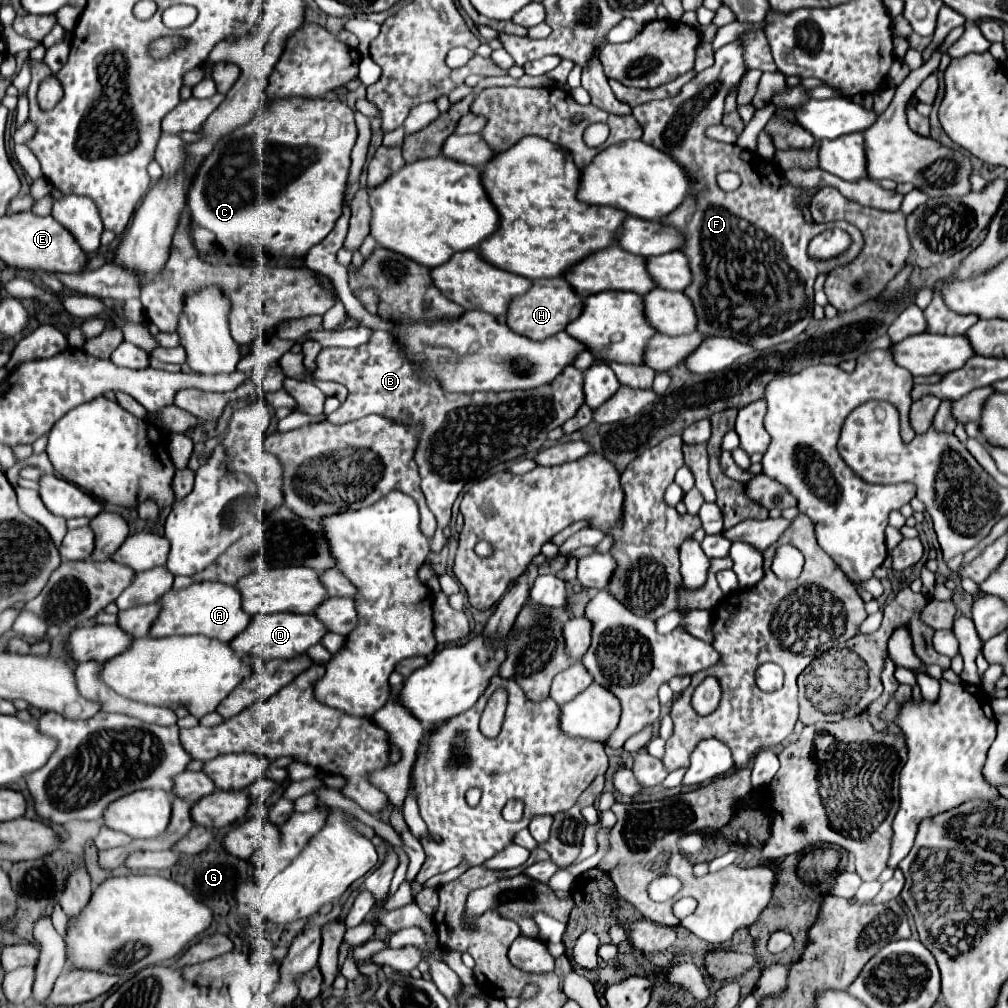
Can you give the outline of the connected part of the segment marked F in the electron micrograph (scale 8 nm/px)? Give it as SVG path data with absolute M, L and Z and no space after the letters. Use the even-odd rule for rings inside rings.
M731 42L715 52L715 64L703 72L699 72L681 92L669 100L653 100L645 102L641 106L635 106L635 120L643 128L643 142L667 152L671 158L675 158L679 164L687 168L687 172L695 178L695 186L691 196L671 212L665 220L665 224L677 226L685 232L689 238L683 252L687 254L693 270L693 284L685 290L685 294L693 300L697 316L699 316L699 332L705 332L709 336L731 336L735 340L741 340L745 344L751 344L757 350L767 350L777 344L789 342L797 338L813 316L813 284L819 272L831 272L835 266L851 262L863 248L863 236L861 232L847 224L847 222L829 222L829 224L807 224L803 218L803 212L799 208L801 196L815 196L819 188L797 188L785 180L781 172L755 152L743 150L733 144L717 142L705 136L705 130L713 124L721 124L723 120L723 102L727 92L733 84L739 84L741 76L745 74L743 64L743 48L737 42ZM733 170L741 176L741 186L733 192L723 192L717 184L717 174ZM827 228L843 228L851 236L851 246L829 258L829 260L817 260L809 256L807 248L809 242L825 232Z

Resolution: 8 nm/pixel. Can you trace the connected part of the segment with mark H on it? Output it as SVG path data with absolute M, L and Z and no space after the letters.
M541 278L541 280L533 280L533 288L527 294L517 296L509 304L507 326L513 332L527 336L531 340L545 340L565 330L567 324L573 322L581 312L583 312L583 298L571 288L571 284L565 282L565 278L551 278L551 280Z

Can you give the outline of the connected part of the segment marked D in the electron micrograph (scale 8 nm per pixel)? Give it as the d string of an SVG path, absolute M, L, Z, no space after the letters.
M269 614L269 616L253 616L249 628L245 632L241 632L241 636L237 636L229 646L239 654L243 652L243 656L257 656L263 660L273 660L273 658L281 658L281 660L291 660L295 656L305 654L311 646L319 644L321 638L327 634L329 630L325 628L325 624L321 624L321 620L317 620L315 614Z

